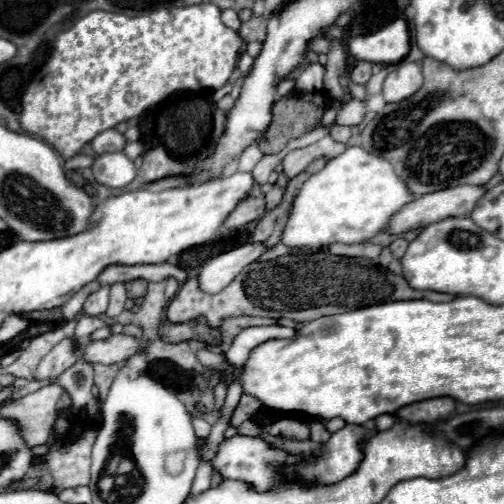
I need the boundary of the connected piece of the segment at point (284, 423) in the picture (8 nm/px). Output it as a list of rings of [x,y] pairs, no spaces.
[[[280,419],[270,427],[272,435],[282,435],[288,439],[298,439],[298,441],[306,441],[310,439],[310,429],[306,423],[294,421],[294,419]]]

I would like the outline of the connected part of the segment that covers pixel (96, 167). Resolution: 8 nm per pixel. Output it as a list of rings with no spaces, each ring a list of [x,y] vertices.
[[[104,153],[98,155],[92,163],[92,175],[98,183],[106,187],[126,187],[136,177],[136,167],[132,173],[134,163],[124,153]]]

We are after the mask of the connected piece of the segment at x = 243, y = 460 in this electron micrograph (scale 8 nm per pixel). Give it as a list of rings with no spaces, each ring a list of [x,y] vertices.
[[[346,425],[344,429],[330,435],[326,443],[322,443],[320,449],[312,453],[300,453],[292,455],[284,449],[272,447],[262,437],[248,437],[248,435],[234,435],[230,439],[224,439],[218,447],[214,457],[210,459],[210,465],[216,473],[220,473],[222,479],[236,479],[246,485],[250,485],[258,493],[274,491],[282,487],[286,481],[290,483],[304,483],[306,487],[326,487],[340,483],[342,479],[350,477],[358,471],[358,467],[364,461],[364,443],[370,441],[378,433],[376,427],[368,429],[364,425]]]

